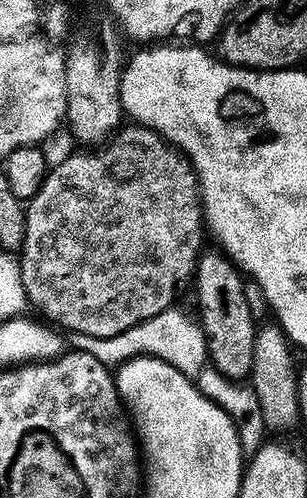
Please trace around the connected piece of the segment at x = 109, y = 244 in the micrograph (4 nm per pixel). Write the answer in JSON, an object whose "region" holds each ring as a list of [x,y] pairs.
{"region":[[[142,125],[120,126],[108,138],[107,142],[94,149],[79,149],[76,155],[67,155],[59,164],[48,170],[41,189],[33,198],[26,200],[25,237],[23,246],[18,252],[21,285],[27,294],[27,302],[32,308],[40,311],[44,320],[50,321],[56,328],[77,334],[89,334],[91,337],[109,338],[121,334],[147,318],[155,317],[163,310],[169,310],[176,302],[175,294],[183,282],[190,280],[195,273],[195,264],[204,250],[205,224],[203,221],[203,205],[199,198],[199,178],[191,168],[191,162],[178,147],[172,147],[163,136]]]}

